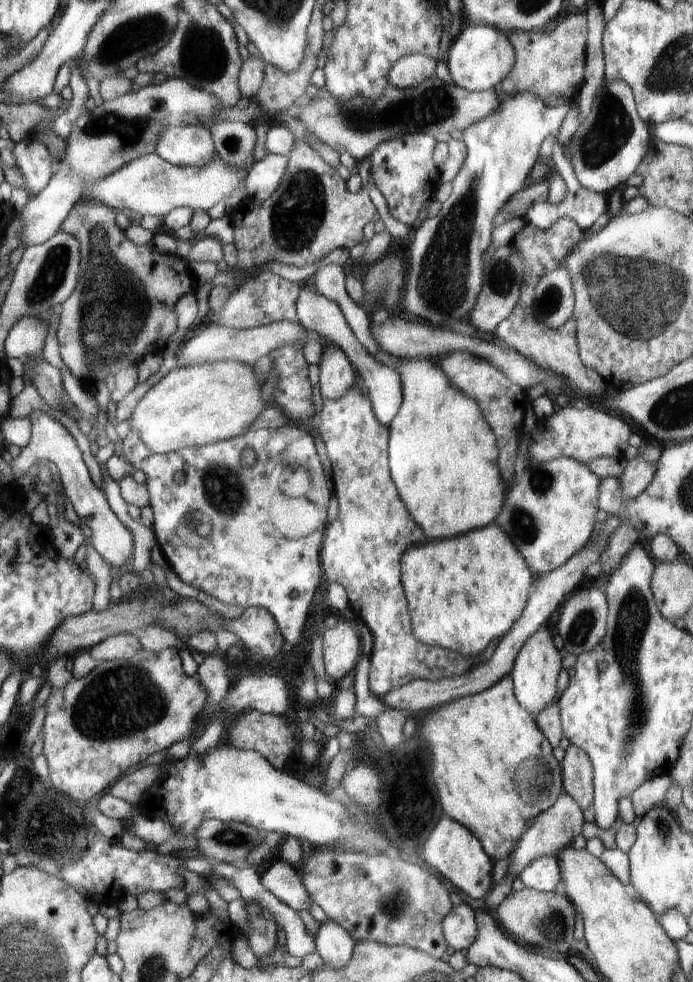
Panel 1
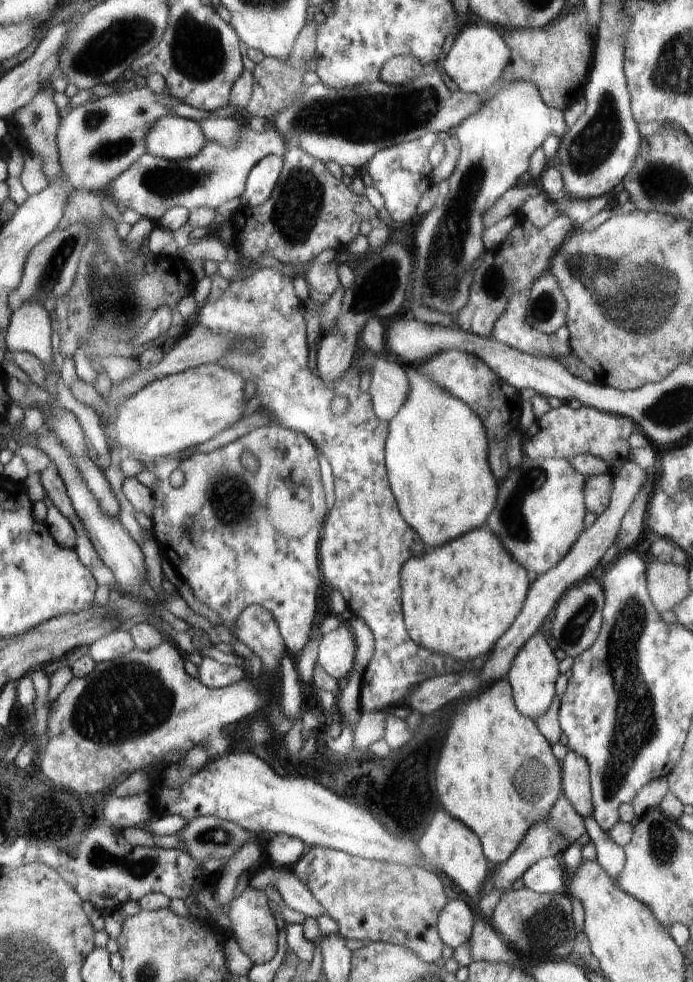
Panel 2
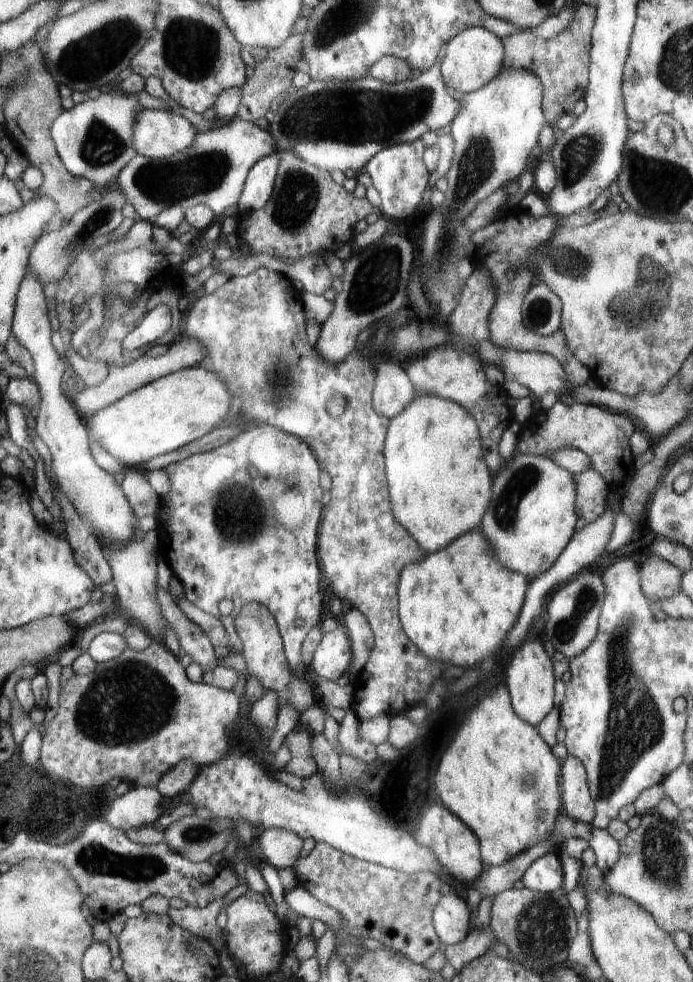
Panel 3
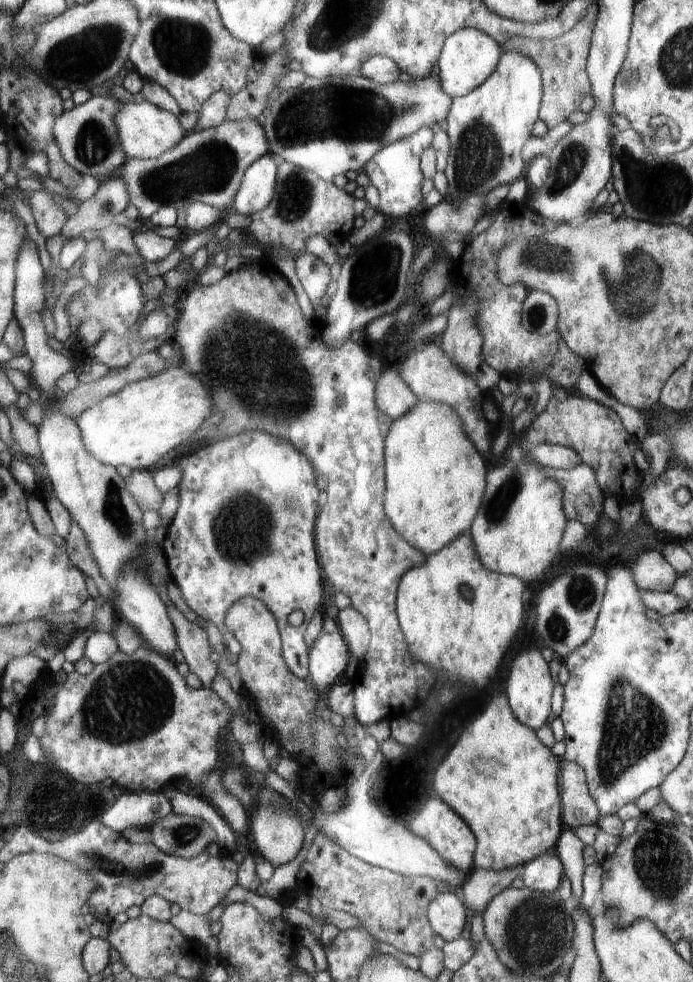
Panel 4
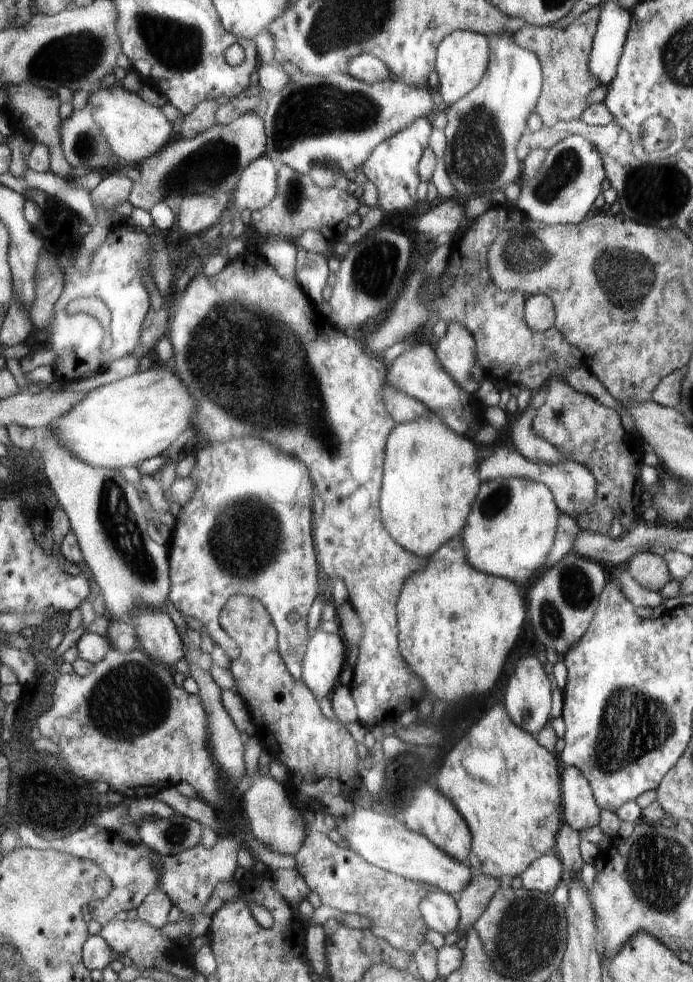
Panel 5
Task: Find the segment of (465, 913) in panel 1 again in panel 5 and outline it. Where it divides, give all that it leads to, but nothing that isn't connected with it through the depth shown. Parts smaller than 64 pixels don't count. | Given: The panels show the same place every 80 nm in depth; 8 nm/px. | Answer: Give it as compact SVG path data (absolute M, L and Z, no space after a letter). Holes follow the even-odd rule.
M433 892L421 902L421 915L428 927L440 934L458 931L461 913L456 896L450 893Z

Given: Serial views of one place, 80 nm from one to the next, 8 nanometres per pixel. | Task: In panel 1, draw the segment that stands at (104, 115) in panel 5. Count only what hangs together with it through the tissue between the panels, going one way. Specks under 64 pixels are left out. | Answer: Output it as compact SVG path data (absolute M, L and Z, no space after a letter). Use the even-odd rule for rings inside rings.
M202 125L166 129L155 154L176 167L207 167L218 156L212 133Z

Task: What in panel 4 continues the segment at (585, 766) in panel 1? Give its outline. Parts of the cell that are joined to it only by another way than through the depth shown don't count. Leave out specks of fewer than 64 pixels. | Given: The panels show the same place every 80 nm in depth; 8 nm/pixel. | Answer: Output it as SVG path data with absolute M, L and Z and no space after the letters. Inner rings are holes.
M576 761L564 762L562 767L562 800L565 821L570 829L596 825L601 817L597 803L589 792L585 769Z

